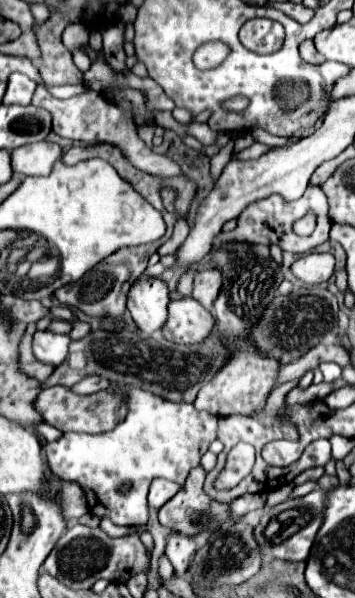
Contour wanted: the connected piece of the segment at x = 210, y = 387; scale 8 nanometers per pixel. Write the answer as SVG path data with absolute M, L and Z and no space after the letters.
M220 242L216 244L210 256L214 266L224 274L220 294L212 306L212 314L218 320L222 342L228 348L228 362L214 374L214 378L208 384L200 388L194 406L218 416L252 416L264 410L266 398L270 390L276 386L272 370L274 374L278 374L280 364L272 364L272 360L258 350L250 334L256 328L256 322L260 322L262 312L278 294L278 284L284 280L284 272L280 264L270 256L270 248L264 244Z

